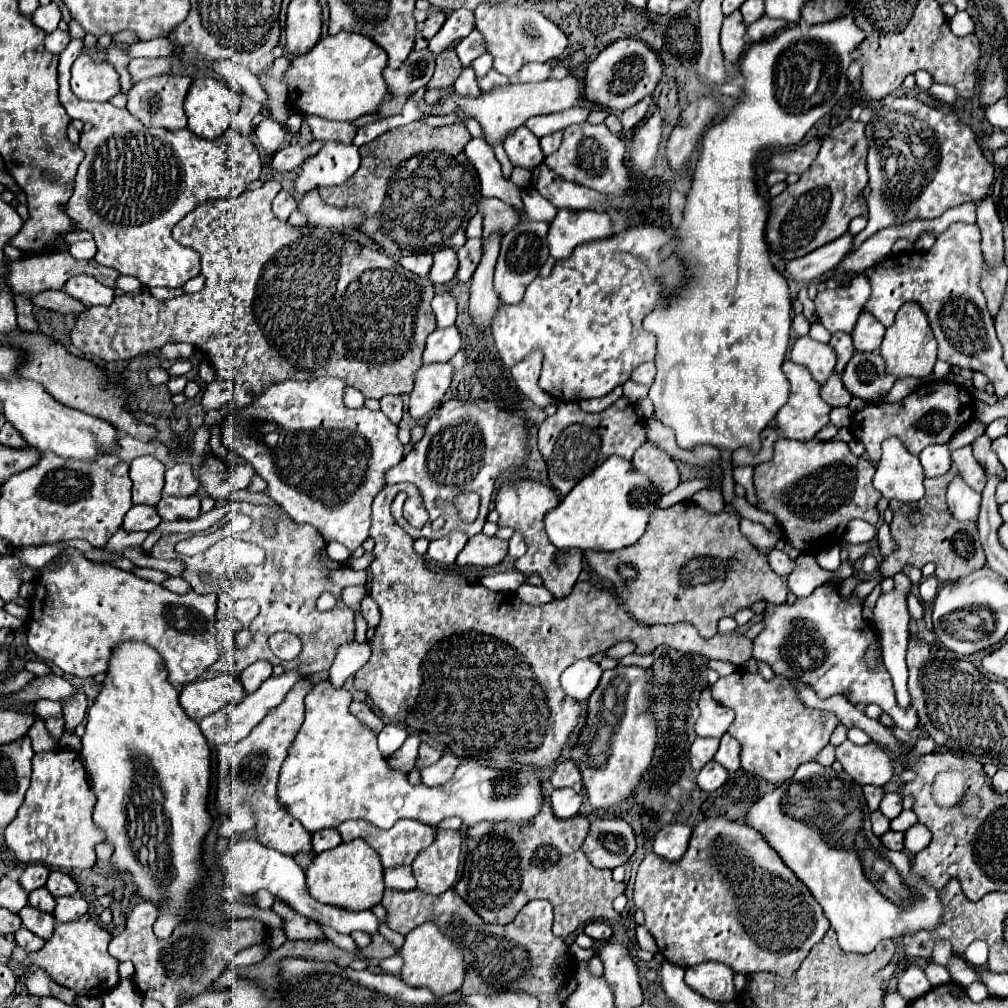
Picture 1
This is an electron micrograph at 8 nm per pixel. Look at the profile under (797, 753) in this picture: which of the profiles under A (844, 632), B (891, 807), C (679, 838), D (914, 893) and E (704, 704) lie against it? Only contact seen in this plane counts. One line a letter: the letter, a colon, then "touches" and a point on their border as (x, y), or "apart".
A: touches (782, 675)
B: apart
C: apart
D: touches (795, 770)
E: touches (723, 705)

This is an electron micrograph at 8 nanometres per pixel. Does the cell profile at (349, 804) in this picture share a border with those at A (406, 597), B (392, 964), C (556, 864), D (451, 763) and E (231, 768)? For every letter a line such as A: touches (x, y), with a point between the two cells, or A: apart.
A: touches (475, 760)
B: apart
C: touches (509, 824)
D: touches (442, 783)
E: touches (284, 763)

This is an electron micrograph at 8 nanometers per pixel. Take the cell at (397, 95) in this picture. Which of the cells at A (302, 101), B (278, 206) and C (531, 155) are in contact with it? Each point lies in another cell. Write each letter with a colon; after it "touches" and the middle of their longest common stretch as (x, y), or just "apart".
A: touches (386, 88)
B: apart
C: apart

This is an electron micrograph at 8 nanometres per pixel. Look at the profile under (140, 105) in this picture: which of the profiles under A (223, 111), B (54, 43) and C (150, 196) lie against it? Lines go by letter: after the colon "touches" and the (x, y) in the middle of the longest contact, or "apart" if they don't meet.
A: touches (183, 103)
B: apart
C: touches (151, 126)

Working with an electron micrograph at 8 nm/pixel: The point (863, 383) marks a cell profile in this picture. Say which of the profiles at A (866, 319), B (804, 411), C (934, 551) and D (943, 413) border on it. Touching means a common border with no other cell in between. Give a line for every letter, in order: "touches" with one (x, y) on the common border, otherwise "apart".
A: touches (866, 351)
B: apart
C: apart
D: touches (874, 404)

